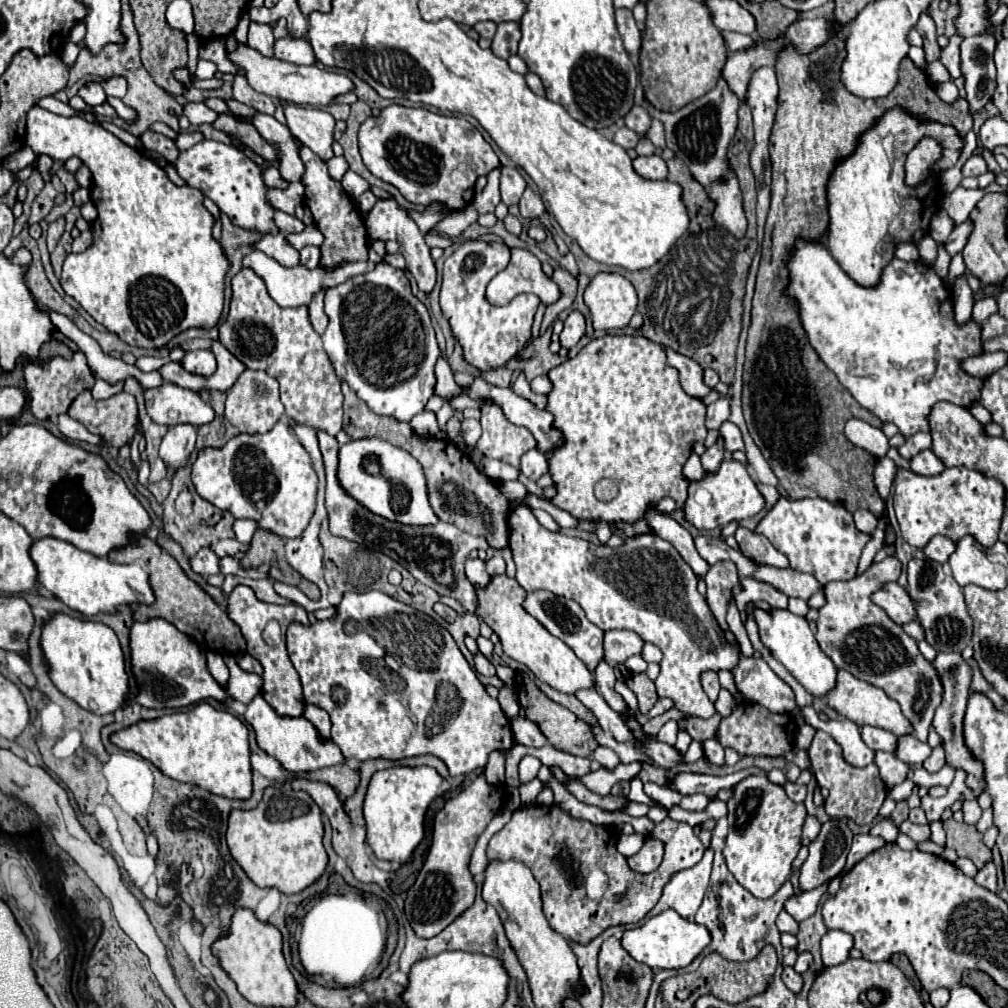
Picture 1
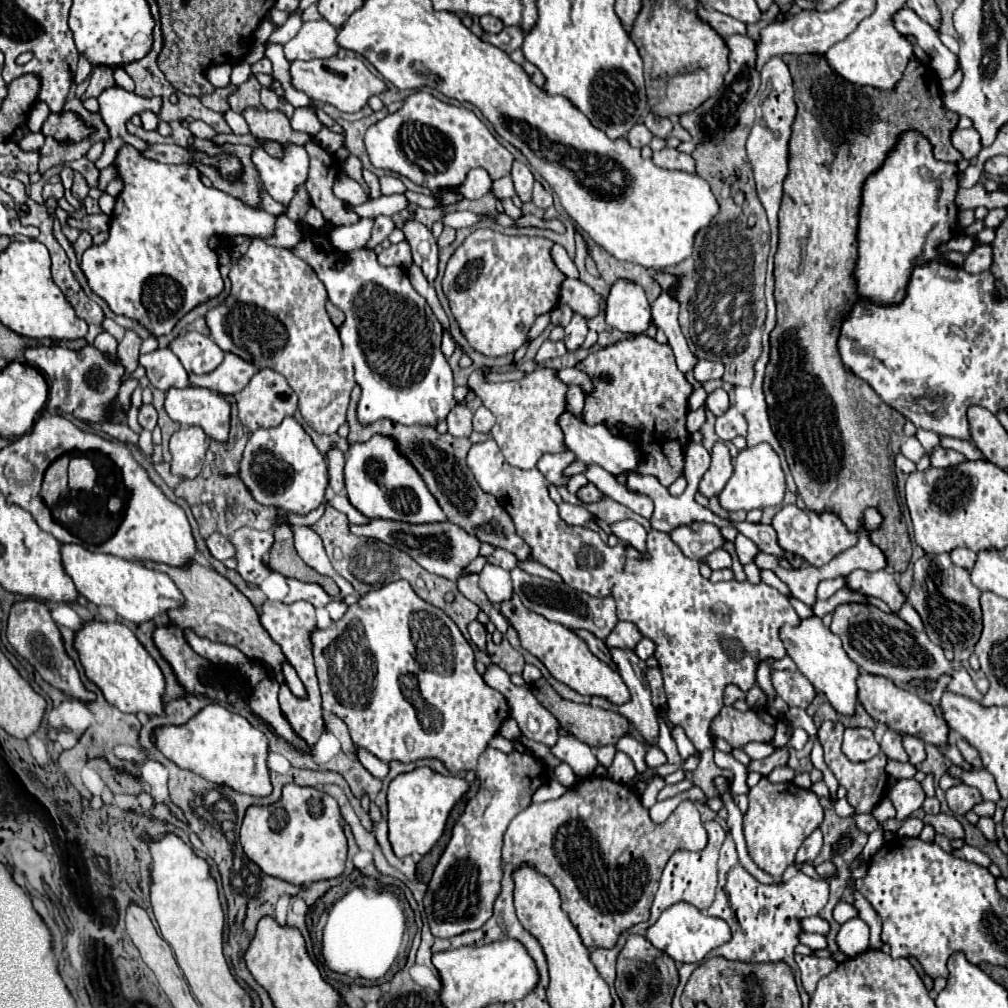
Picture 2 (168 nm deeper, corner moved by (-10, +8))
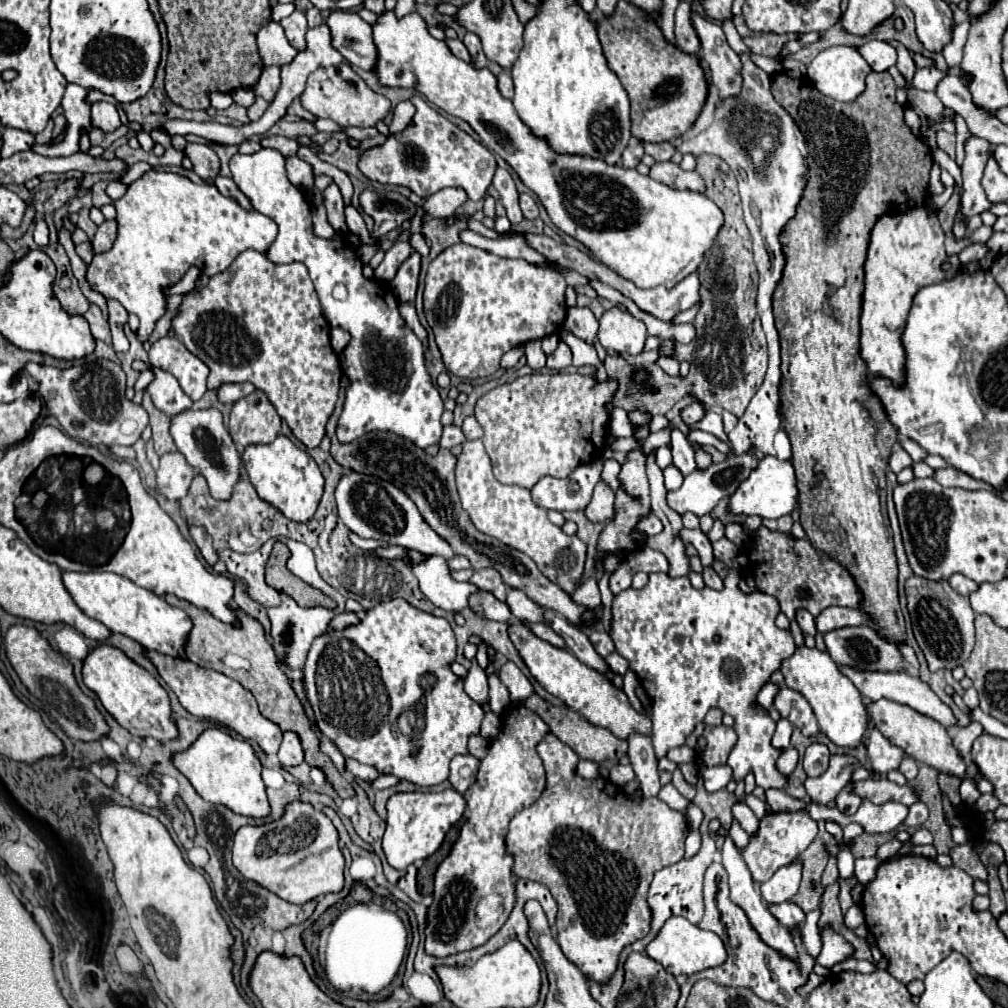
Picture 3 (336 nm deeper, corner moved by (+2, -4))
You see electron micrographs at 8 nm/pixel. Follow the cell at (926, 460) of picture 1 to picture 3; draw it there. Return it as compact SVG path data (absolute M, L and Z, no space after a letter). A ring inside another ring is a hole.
M946 467L946 469L936 469L936 475L934 479L944 485L944 487L962 487L962 489L968 489L968 491L974 491L974 489L992 489L990 485L986 485L984 481L978 481L954 467Z

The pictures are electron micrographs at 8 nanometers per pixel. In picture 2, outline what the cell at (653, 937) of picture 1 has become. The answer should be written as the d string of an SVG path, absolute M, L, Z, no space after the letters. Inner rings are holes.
M674 903L672 907L668 907L660 915L660 919L652 927L648 927L648 931L646 931L644 937L656 949L660 949L666 955L670 955L676 963L698 963L712 949L716 949L718 945L730 941L730 927L728 927L726 921L722 921L718 917L704 915L700 909L696 909L690 903Z

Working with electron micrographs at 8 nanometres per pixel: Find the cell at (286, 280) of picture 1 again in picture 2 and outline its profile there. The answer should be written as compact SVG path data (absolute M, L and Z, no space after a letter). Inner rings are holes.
M406 241L398 243L398 245L390 245L388 249L384 249L378 255L378 263L380 265L396 265L402 269L410 269L412 265L412 255L410 255L410 247Z

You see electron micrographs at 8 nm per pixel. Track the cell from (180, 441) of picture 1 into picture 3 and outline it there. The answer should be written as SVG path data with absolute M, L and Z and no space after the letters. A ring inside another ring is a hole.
M172 451L160 457L160 467L156 471L158 491L168 501L180 501L194 479L194 469L186 463L182 453Z

